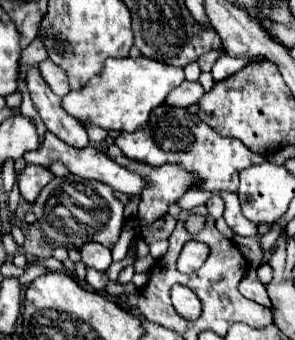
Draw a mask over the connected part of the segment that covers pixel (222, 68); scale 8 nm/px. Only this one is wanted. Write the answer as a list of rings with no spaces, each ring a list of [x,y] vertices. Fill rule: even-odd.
[[[224,54],[222,58],[216,60],[216,64],[214,64],[214,68],[212,68],[212,76],[214,76],[216,82],[218,82],[218,80],[224,80],[224,78],[236,74],[236,72],[238,72],[240,68],[244,68],[246,64],[248,64],[246,58],[228,58],[228,56]]]

